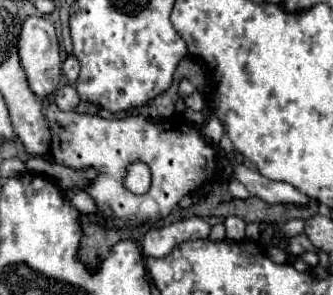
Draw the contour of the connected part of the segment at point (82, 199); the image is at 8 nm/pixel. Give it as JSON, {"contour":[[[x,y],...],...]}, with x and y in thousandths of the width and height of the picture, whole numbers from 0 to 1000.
{"contour":[[[201,647],[201,668],[219,702],[231,702],[243,722],[291,722],[291,688],[267,668],[261,647]]]}

